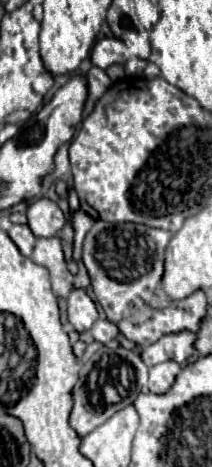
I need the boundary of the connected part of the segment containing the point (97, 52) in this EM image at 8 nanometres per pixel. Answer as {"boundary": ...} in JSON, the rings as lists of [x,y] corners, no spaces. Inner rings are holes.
{"boundary":[[[100,39],[96,41],[96,45],[92,47],[92,63],[100,69],[106,69],[114,63],[126,63],[130,59],[130,53],[128,53],[128,47],[124,45],[124,41],[120,39]]]}

